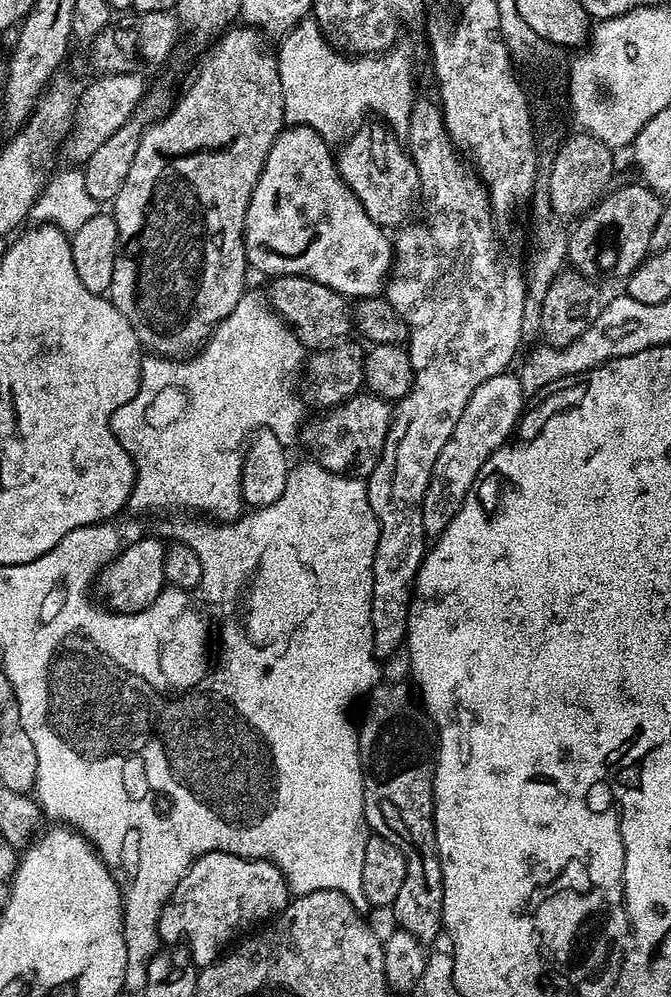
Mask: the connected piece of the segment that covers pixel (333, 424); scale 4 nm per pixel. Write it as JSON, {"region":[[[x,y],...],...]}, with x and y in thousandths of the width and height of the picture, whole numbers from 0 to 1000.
{"region":[[[538,391],[531,397],[523,397],[516,403],[501,406],[499,409],[487,410],[481,414],[484,417],[474,418],[465,426],[461,424],[459,434],[456,434],[458,429],[452,434],[452,437],[455,436],[453,445],[459,448],[461,455],[465,456],[461,458],[493,473],[519,475],[528,471],[532,478],[545,479],[557,471],[557,467],[563,467],[563,459],[569,459],[569,451],[575,447],[575,435],[581,431],[584,422],[584,410],[586,406],[580,402],[542,391]]]}

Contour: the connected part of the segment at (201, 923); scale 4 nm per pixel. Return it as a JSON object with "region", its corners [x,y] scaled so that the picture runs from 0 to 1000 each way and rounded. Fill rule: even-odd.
{"region":[[[310,855],[304,859],[297,859],[282,869],[280,875],[265,885],[259,897],[250,902],[250,907],[238,915],[238,941],[250,949],[262,949],[273,945],[288,965],[295,969],[320,967],[335,952],[353,942],[350,939],[362,931],[404,924],[407,920],[422,915],[429,906],[432,906],[429,885],[417,872],[408,870],[402,864],[362,863],[358,859],[344,859],[335,855]]]}

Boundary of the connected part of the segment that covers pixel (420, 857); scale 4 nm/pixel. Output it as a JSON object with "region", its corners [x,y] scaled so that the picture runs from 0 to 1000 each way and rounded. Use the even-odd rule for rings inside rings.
{"region":[[[568,684],[547,695],[548,707],[542,719],[534,722],[537,767],[542,773],[542,822],[559,838],[587,845],[599,853],[605,861],[605,885],[599,885],[584,911],[595,934],[610,935],[638,949],[650,938],[657,938],[662,925],[662,886],[656,858],[650,856],[647,804],[653,735],[610,690]]]}

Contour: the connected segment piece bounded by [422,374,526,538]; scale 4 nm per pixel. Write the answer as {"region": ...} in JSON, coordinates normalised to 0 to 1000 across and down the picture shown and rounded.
{"region":[[[769,375],[724,379],[718,387],[712,387],[712,391],[700,395],[700,403],[694,403],[694,411],[689,411],[683,427],[677,427],[677,435],[665,439],[665,447],[659,447],[653,463],[647,463],[647,471],[629,499],[629,528],[639,539],[648,540],[665,532],[665,528],[677,520],[677,516],[683,516],[689,504],[702,493],[703,485],[718,471],[724,459],[730,459],[736,451],[757,444],[770,432],[784,409],[781,400],[784,394],[775,385],[773,376]]]}

